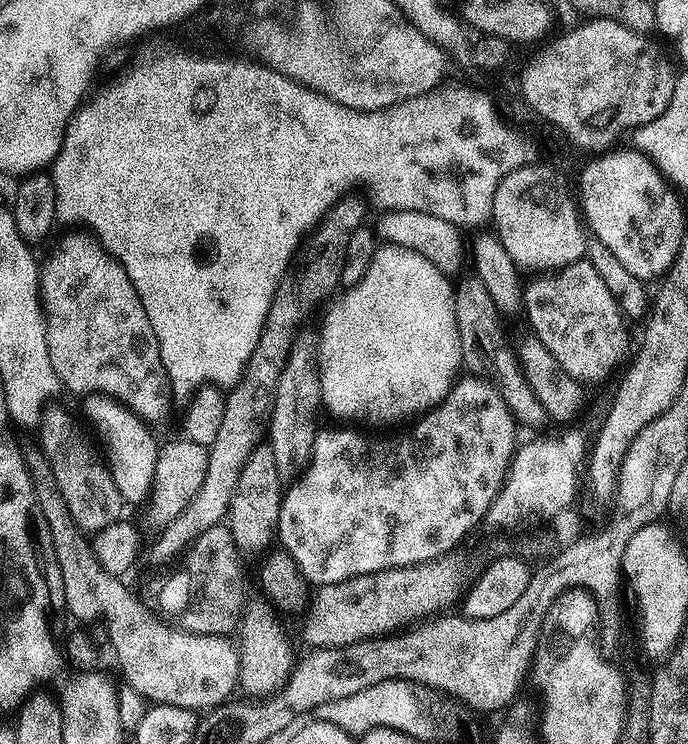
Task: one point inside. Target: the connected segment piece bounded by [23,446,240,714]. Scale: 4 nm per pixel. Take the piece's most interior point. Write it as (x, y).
(165, 665)

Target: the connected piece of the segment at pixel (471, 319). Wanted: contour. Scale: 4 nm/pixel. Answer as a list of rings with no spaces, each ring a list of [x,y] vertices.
[[[474,274],[461,275],[455,281],[454,312],[458,322],[460,334],[460,358],[463,367],[471,375],[483,376],[496,386],[502,394],[504,401],[510,406],[512,415],[516,417],[521,425],[528,428],[540,428],[546,424],[548,415],[542,410],[542,402],[534,398],[534,390],[526,382],[520,370],[520,364],[516,361],[513,349],[504,342],[502,336],[502,319],[499,309],[496,307],[494,298],[486,290],[486,282]]]

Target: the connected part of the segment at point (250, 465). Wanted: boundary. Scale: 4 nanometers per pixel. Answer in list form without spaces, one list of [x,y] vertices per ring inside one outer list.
[[[261,442],[253,449],[250,458],[246,458],[246,466],[242,466],[238,474],[238,486],[234,486],[234,498],[230,498],[226,523],[236,547],[252,552],[258,548],[267,549],[271,545],[268,543],[277,539],[276,527],[283,501],[284,488],[278,474],[278,462],[274,460],[274,450],[271,443]]]

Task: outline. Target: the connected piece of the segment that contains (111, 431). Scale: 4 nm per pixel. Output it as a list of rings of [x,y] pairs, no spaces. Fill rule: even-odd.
[[[88,394],[83,397],[84,416],[88,419],[87,427],[96,431],[95,439],[100,439],[103,459],[108,466],[108,473],[114,478],[114,486],[118,486],[118,494],[129,504],[139,500],[147,501],[153,495],[152,483],[156,474],[156,463],[160,448],[152,437],[147,423],[132,413],[120,401],[99,394]]]

